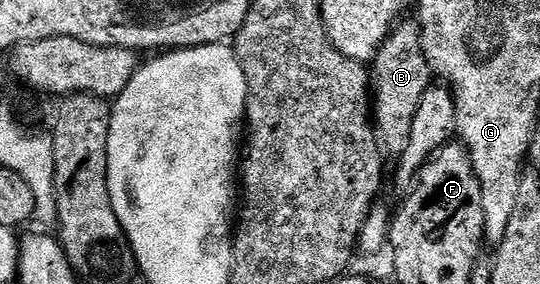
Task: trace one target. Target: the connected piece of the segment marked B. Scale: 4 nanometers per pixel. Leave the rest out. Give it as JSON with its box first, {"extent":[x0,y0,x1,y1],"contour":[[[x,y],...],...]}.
{"extent":[372,32,432,144],"contour":[[[391,32],[387,36],[385,45],[378,50],[378,55],[375,56],[372,63],[372,114],[374,118],[382,114],[382,118],[376,122],[376,134],[383,143],[398,142],[397,144],[405,144],[408,136],[412,136],[412,120],[416,120],[416,112],[420,108],[420,99],[424,97],[424,92],[432,84],[432,75],[428,60],[424,56],[421,33],[398,33]]]}

